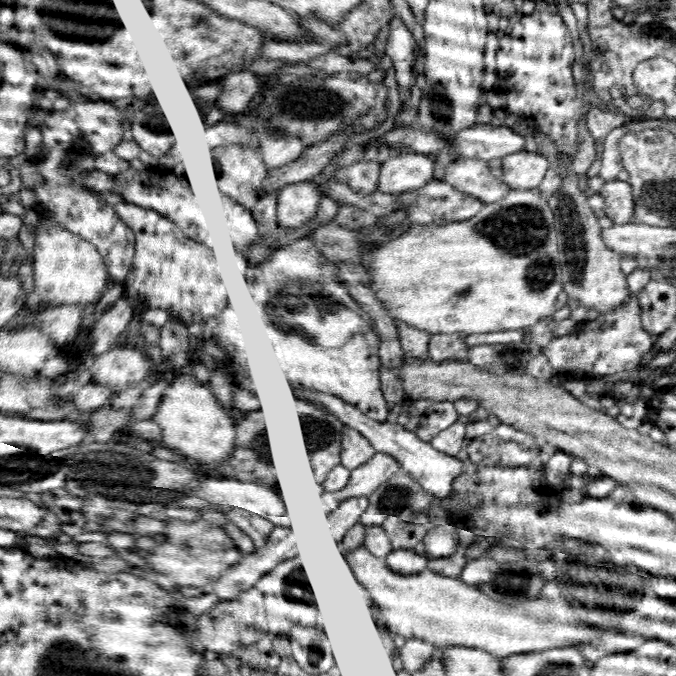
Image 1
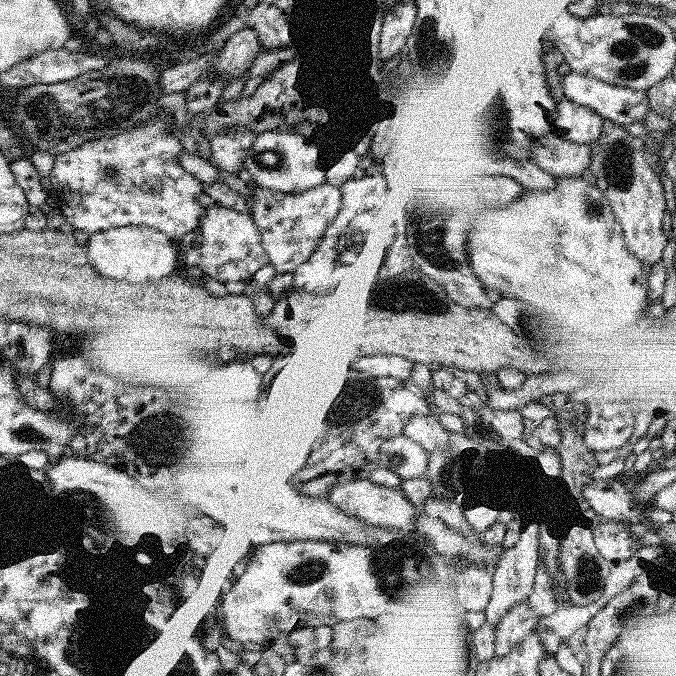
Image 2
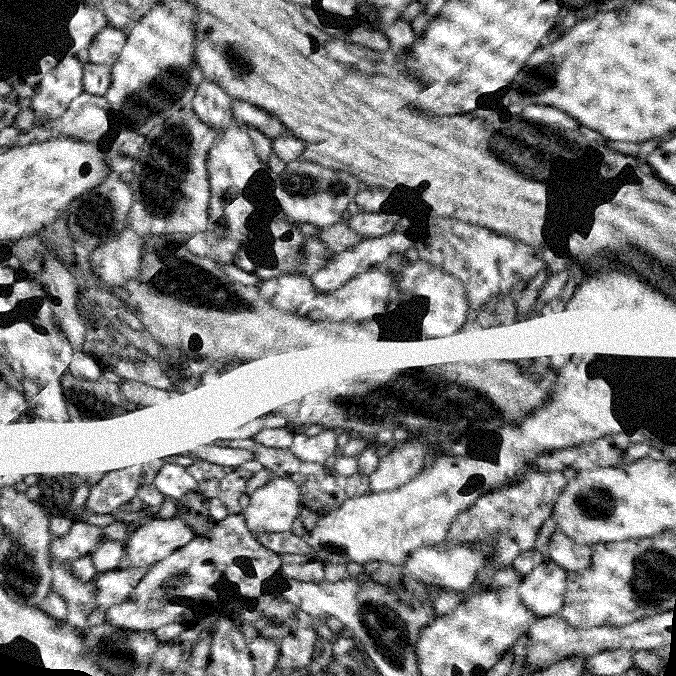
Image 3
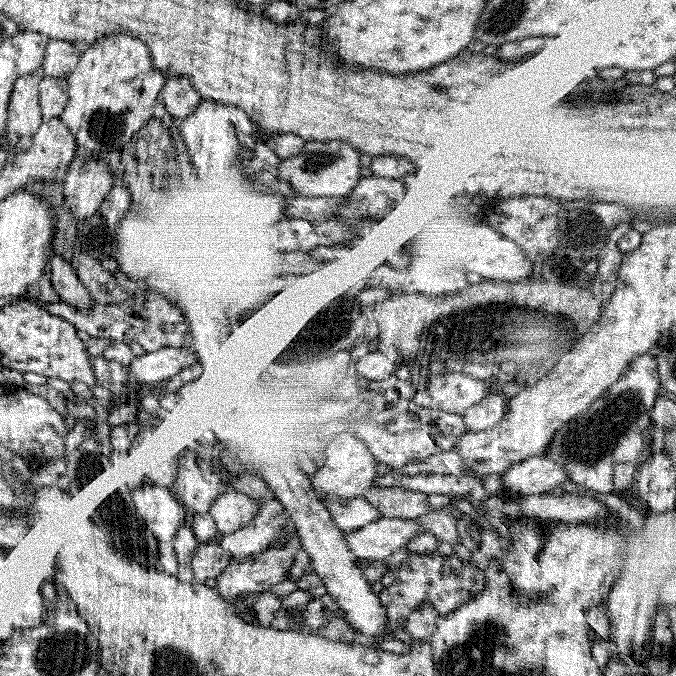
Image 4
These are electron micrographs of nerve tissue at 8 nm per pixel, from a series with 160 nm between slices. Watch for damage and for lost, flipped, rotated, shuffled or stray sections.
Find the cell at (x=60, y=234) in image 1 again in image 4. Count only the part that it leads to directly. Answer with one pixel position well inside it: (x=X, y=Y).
(x=480, y=249)

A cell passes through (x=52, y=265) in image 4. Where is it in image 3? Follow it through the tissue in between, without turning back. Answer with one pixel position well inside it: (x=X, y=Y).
(x=59, y=282)

